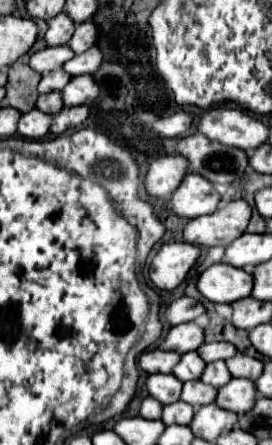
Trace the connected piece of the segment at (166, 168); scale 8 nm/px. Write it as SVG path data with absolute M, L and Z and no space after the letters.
M178 154L156 158L144 176L144 190L150 196L166 198L172 194L172 190L178 188L178 182L182 182L182 174L188 172L186 160L178 158Z

